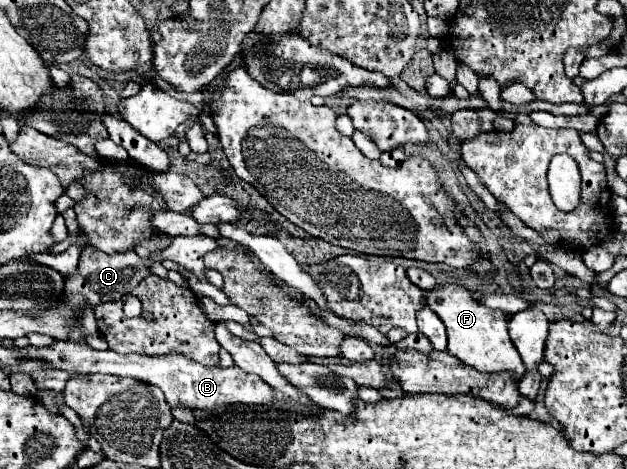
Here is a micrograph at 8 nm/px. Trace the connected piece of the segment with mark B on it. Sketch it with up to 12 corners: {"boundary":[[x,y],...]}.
{"boundary":[[54,341],[24,347],[56,369],[132,377],[170,409],[218,413],[270,405],[274,389],[238,365],[182,353],[94,351]]}

